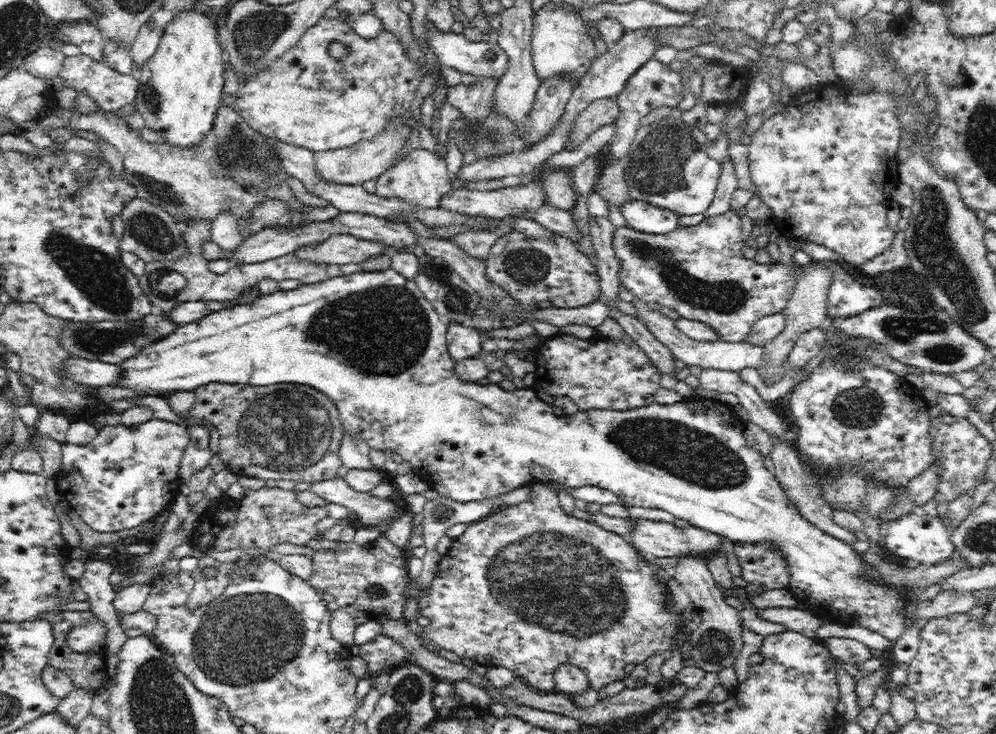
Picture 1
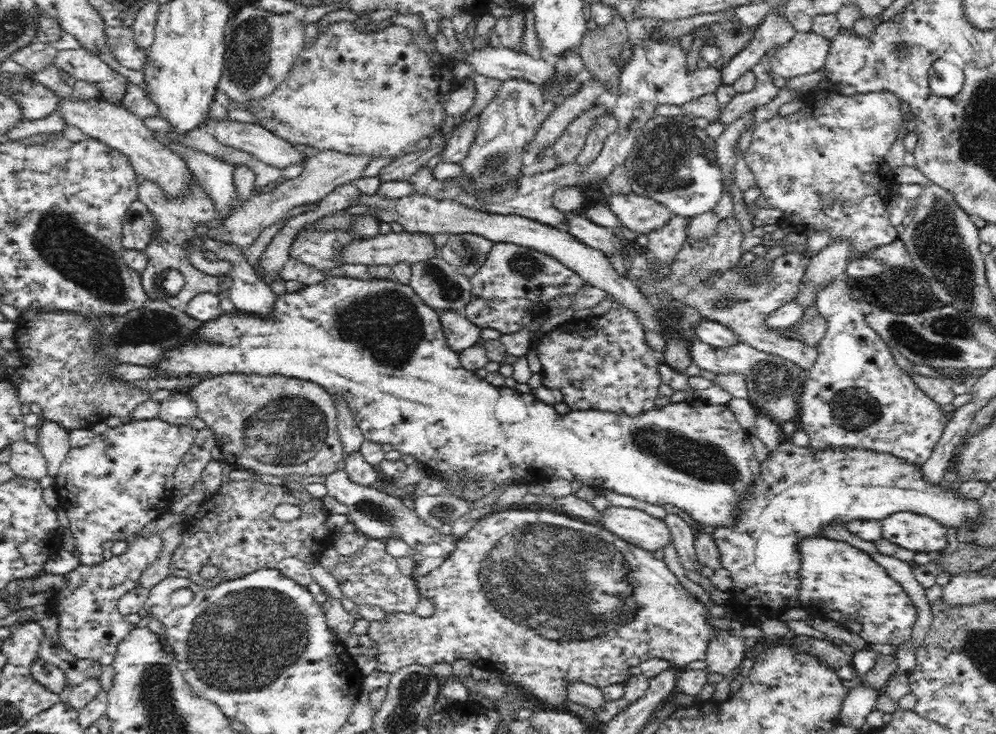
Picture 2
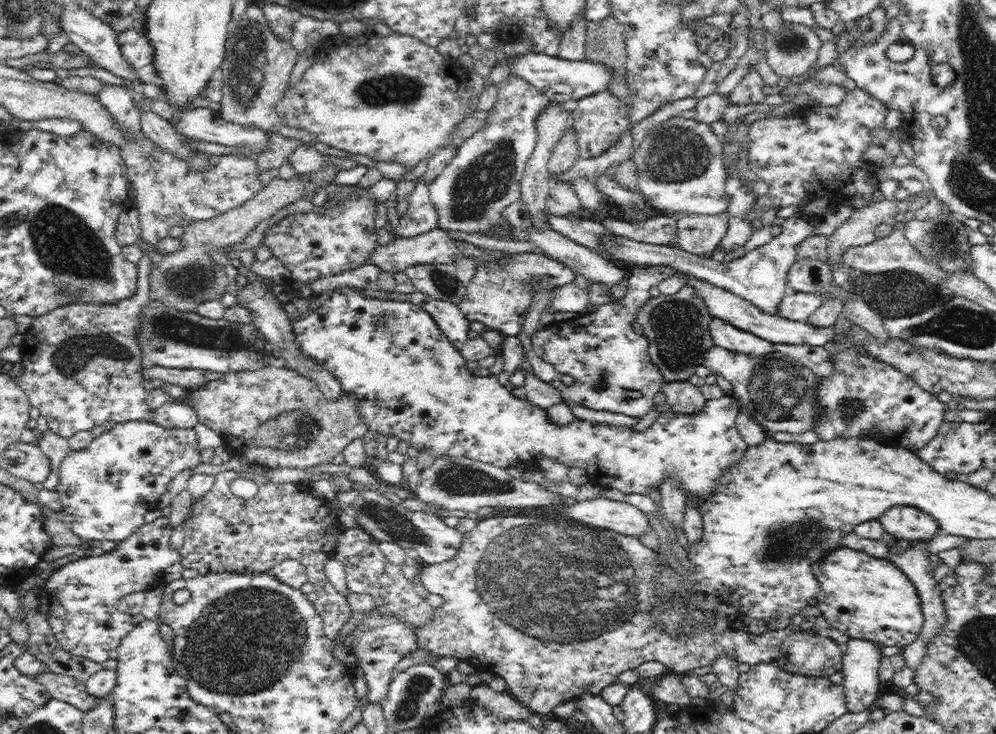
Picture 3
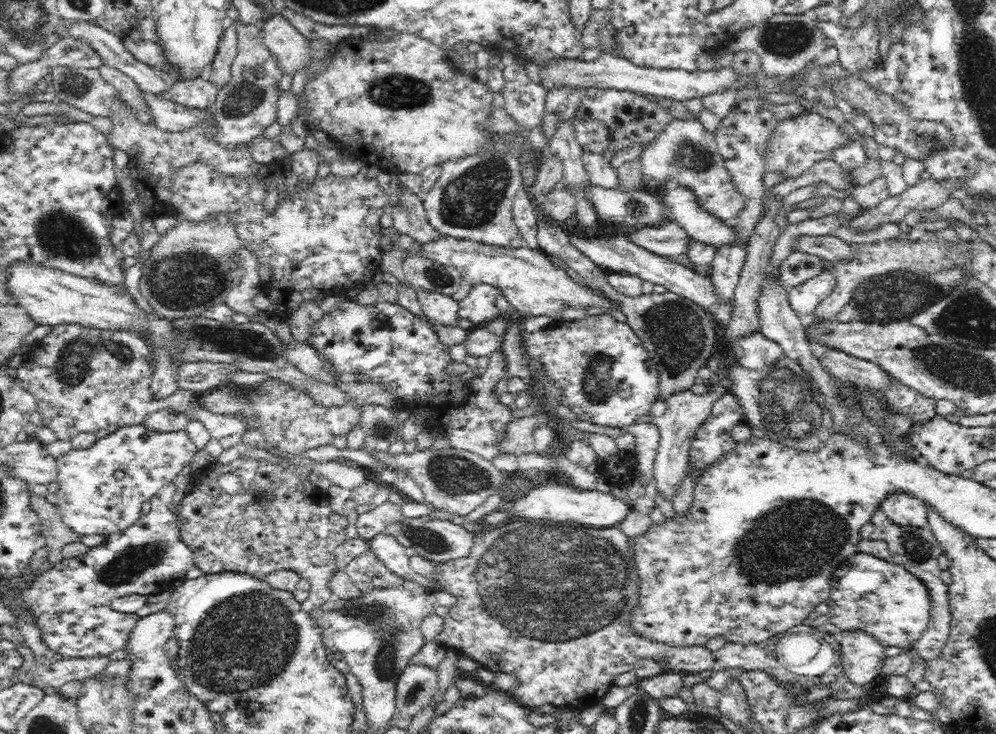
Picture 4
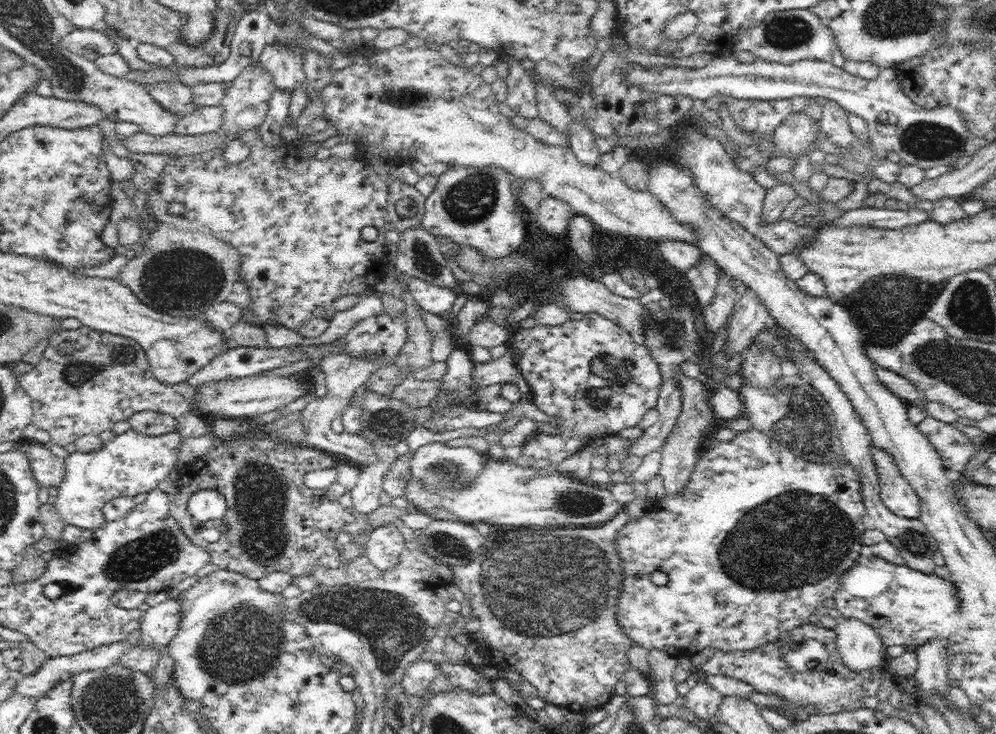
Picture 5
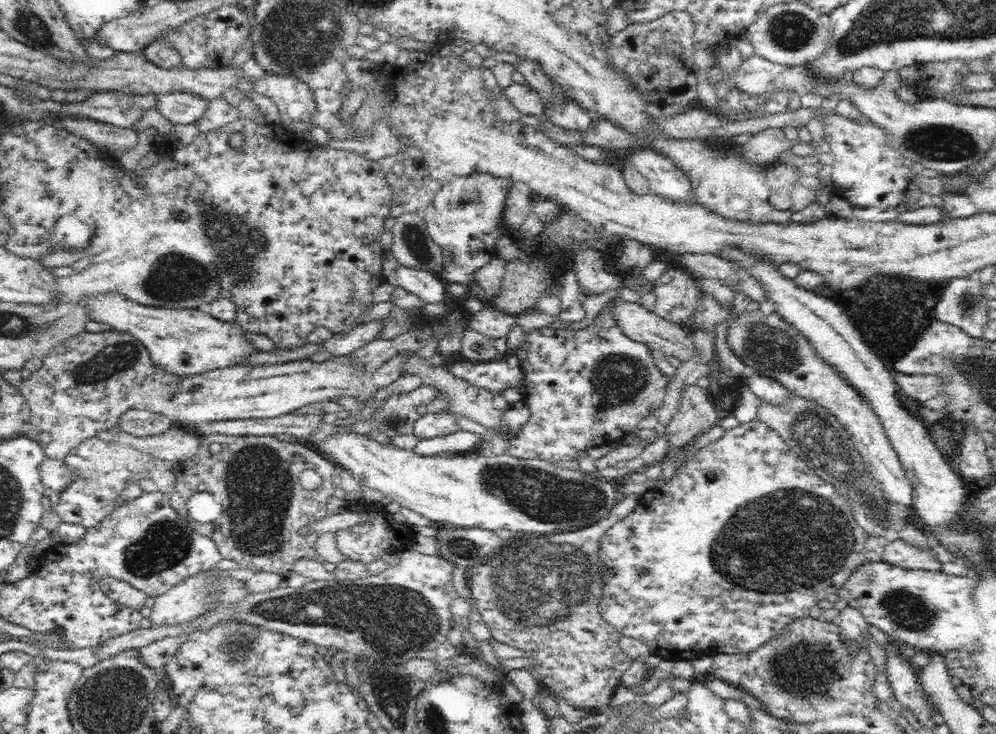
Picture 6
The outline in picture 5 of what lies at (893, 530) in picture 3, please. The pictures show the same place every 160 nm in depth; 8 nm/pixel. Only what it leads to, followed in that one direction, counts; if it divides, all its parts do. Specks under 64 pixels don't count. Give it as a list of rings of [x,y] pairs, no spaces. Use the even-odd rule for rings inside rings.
[[[876,445],[871,446],[871,455],[880,477],[879,495],[884,505],[895,515],[918,519],[920,498],[894,463],[892,455]]]

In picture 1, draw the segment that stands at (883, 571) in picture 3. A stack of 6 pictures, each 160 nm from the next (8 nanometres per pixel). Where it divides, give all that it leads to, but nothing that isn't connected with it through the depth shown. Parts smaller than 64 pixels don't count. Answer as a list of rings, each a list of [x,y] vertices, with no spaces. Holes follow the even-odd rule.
[[[392,267],[383,271],[363,271],[352,273],[346,276],[335,276],[327,278],[322,282],[314,284],[301,284],[294,290],[274,291],[267,295],[262,295],[252,304],[238,303],[230,308],[223,308],[219,311],[212,311],[204,318],[185,324],[178,325],[172,335],[158,340],[156,343],[142,348],[136,356],[132,356],[124,362],[120,362],[122,367],[122,378],[118,378],[118,386],[132,388],[132,390],[143,390],[144,392],[156,392],[158,395],[166,396],[175,391],[195,390],[208,383],[228,383],[228,384],[251,384],[252,386],[263,387],[276,383],[296,383],[310,385],[314,390],[318,389],[322,394],[326,394],[330,400],[334,401],[339,412],[339,419],[342,423],[344,432],[360,435],[362,440],[368,443],[371,449],[393,450],[400,454],[403,460],[411,462],[414,474],[417,479],[428,483],[431,487],[436,487],[436,492],[442,497],[450,498],[458,502],[470,502],[486,500],[486,498],[496,498],[500,494],[506,494],[515,488],[533,486],[535,483],[559,482],[568,488],[580,488],[581,486],[599,486],[610,490],[625,506],[644,506],[646,508],[660,508],[670,512],[674,518],[687,520],[690,525],[702,529],[702,531],[718,534],[722,538],[728,538],[733,543],[746,542],[747,544],[760,544],[766,542],[778,548],[782,553],[790,572],[790,581],[787,589],[797,598],[800,606],[804,610],[811,611],[823,621],[840,621],[859,624],[882,634],[890,641],[896,641],[907,629],[909,621],[905,615],[907,604],[910,600],[907,593],[896,588],[886,588],[878,584],[878,581],[869,580],[863,572],[863,559],[859,556],[850,543],[843,542],[824,533],[824,530],[812,525],[804,518],[800,511],[787,497],[786,491],[776,480],[776,477],[766,469],[764,458],[756,449],[748,446],[743,433],[744,421],[734,416],[734,406],[720,402],[715,398],[703,397],[702,395],[683,398],[674,404],[652,403],[646,406],[633,408],[630,411],[617,411],[612,409],[590,409],[578,411],[576,414],[563,416],[555,407],[542,401],[536,396],[536,388],[515,389],[507,391],[502,389],[499,384],[490,382],[466,382],[460,379],[454,371],[454,359],[450,356],[447,348],[448,323],[433,307],[433,304],[426,300],[423,292],[416,286],[415,279],[408,280],[405,276],[396,272]]]

